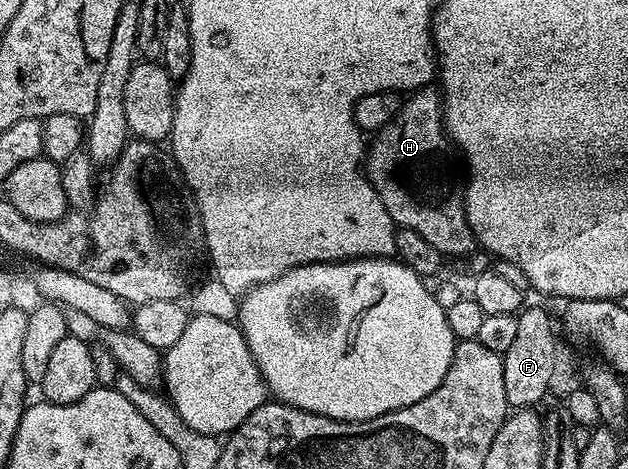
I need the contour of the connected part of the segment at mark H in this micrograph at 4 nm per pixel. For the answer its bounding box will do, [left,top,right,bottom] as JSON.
[365,85,477,257]

